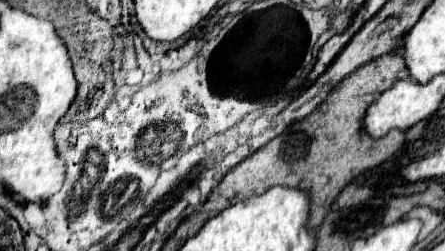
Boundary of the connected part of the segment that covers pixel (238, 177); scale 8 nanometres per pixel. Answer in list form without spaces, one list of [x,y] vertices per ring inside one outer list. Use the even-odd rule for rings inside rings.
[[[391,52],[383,58],[375,58],[375,62],[367,62],[367,66],[349,74],[315,112],[299,122],[293,122],[281,136],[273,138],[269,144],[227,172],[227,176],[213,188],[209,198],[239,198],[241,202],[253,194],[269,190],[271,186],[305,188],[311,192],[309,226],[317,228],[323,224],[323,218],[327,216],[333,200],[355,176],[367,168],[383,164],[403,148],[405,132],[393,130],[385,138],[377,140],[371,138],[363,128],[367,108],[399,80],[403,70],[405,60],[399,52]]]

